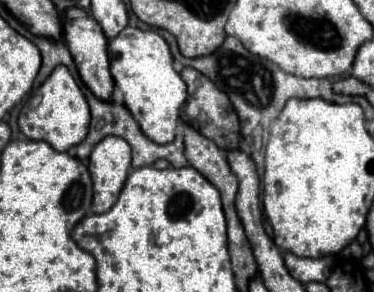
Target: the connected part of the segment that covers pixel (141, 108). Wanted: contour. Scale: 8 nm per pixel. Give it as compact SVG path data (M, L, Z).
M126 27L108 41L110 73L124 95L124 105L136 119L140 131L154 143L170 143L176 135L180 107L186 101L186 83L174 71L170 47L156 31Z

